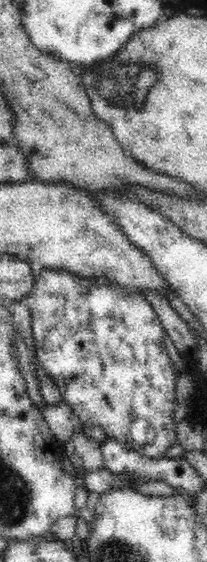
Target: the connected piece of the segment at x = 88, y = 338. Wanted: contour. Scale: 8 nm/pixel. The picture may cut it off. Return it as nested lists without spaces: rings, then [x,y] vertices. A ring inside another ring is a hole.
[[[43,268],[37,270],[36,283],[34,284],[34,291],[24,300],[30,314],[32,314],[32,330],[34,330],[35,348],[38,352],[38,361],[42,365],[46,374],[54,380],[54,385],[58,386],[60,394],[62,394],[63,401],[66,405],[70,406],[70,409],[80,418],[84,427],[100,427],[104,433],[108,436],[107,439],[118,440],[118,442],[128,446],[134,453],[138,453],[142,458],[152,459],[158,461],[164,459],[168,449],[172,445],[178,445],[176,438],[176,423],[174,420],[174,408],[177,406],[176,402],[176,389],[177,389],[177,370],[175,369],[168,351],[164,346],[164,327],[162,326],[162,320],[156,313],[156,310],[152,308],[152,305],[147,302],[143,297],[137,297],[137,295],[128,295],[127,291],[120,290],[119,287],[111,286],[110,282],[94,281],[77,274],[70,273],[66,270],[52,270]],[[138,417],[144,417],[146,421],[154,428],[156,436],[153,442],[139,446],[134,440],[132,440],[129,434],[130,425],[134,419]]]

